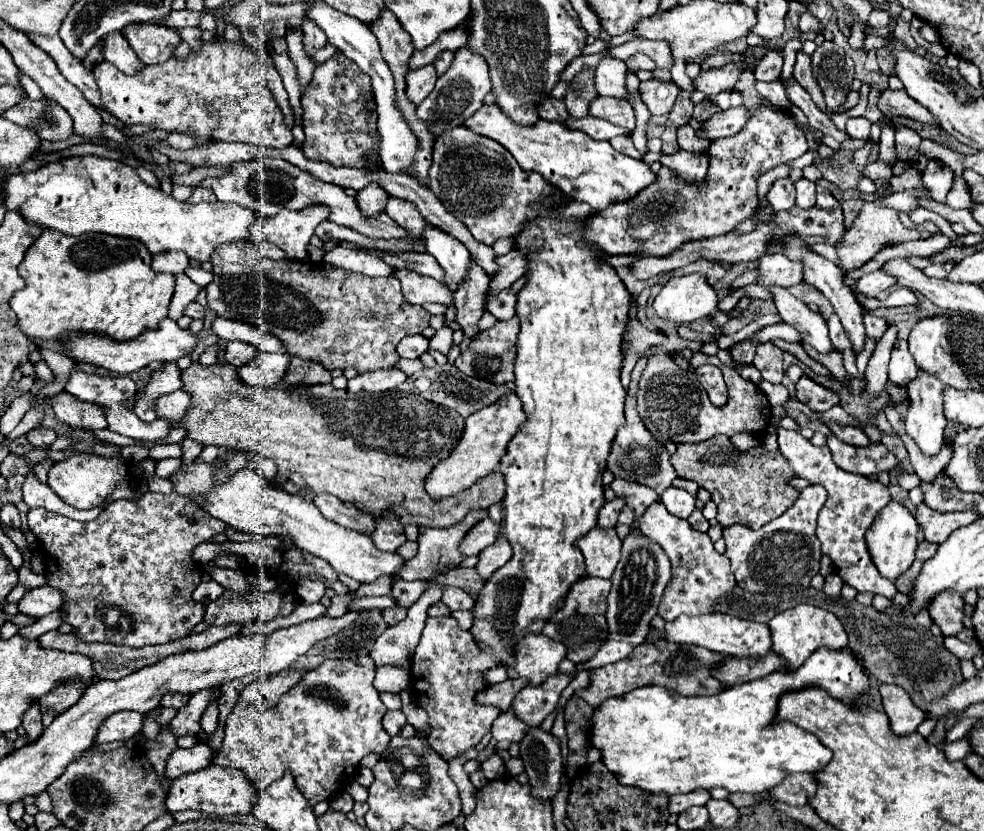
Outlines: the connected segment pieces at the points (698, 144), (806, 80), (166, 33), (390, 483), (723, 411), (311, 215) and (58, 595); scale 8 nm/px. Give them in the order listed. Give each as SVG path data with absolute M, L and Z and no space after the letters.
M684 124L682 128L678 128L678 144L682 150L692 152L692 154L708 154L710 148L710 140L702 140L696 136L696 130L688 124Z
M800 50L798 52L798 60L796 60L796 66L794 66L794 78L798 80L798 84L812 96L812 100L816 102L816 106L820 110L828 110L828 106L824 104L824 96L820 92L820 86L816 84L816 78L812 76L812 68L810 68L810 58Z
M128 24L122 34L134 48L136 56L146 64L162 64L174 54L180 36L176 30L160 24Z
M192 364L182 372L184 390L192 394L192 408L182 422L174 426L184 426L188 436L208 446L224 446L230 450L256 452L260 456L272 458L278 466L278 484L284 484L290 474L300 474L308 488L314 494L328 492L338 496L342 502L356 506L360 512L370 514L374 518L384 516L386 512L398 516L402 524L416 524L428 528L450 528L458 524L472 510L486 510L492 504L498 504L506 494L506 484L502 472L492 472L478 480L472 488L448 496L444 500L432 500L424 490L424 480L428 472L452 454L454 442L460 440L464 432L464 418L450 408L428 402L420 394L408 394L402 390L390 390L384 394L368 394L368 392L352 392L348 388L336 390L332 384L316 384L312 388L260 388L240 384L236 368L232 364Z
M666 352L656 354L650 358L642 378L640 378L640 390L638 390L638 414L644 420L646 428L652 432L652 436L658 442L702 442L710 440L716 434L734 436L740 432L748 434L766 434L766 428L770 424L772 412L768 398L760 388L748 380L744 380L736 370L726 368L718 356L706 356L702 352L696 352L696 366L702 364L714 364L722 370L726 386L728 386L728 404L722 408L716 408L710 400L698 378L692 370L684 370L668 356Z
M310 204L300 212L284 210L276 216L258 218L252 224L252 240L272 242L286 252L286 258L306 260L308 258L308 240L314 234L314 228L328 220L328 208L322 204Z
M52 586L32 588L20 602L18 608L22 614L42 618L54 610L60 610L64 604L64 594Z

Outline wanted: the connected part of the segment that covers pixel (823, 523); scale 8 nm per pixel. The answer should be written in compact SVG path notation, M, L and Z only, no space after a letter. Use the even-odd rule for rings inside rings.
M778 428L778 444L780 444L782 456L786 458L788 466L794 468L796 476L806 478L810 484L820 484L828 492L828 500L818 514L816 536L822 542L822 554L834 560L838 576L846 584L854 586L858 592L872 592L872 594L882 594L886 598L894 598L898 592L894 582L884 580L884 576L880 576L864 542L866 530L870 528L878 512L890 502L888 488L884 488L878 480L872 482L866 476L836 468L832 454L828 452L828 446L820 446L820 448L812 446L810 440L800 436L800 432Z

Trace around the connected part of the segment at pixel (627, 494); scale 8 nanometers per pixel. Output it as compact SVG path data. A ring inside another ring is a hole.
M614 478L614 482L610 484L610 488L616 492L618 498L626 500L626 504L634 510L634 524L632 524L632 532L640 534L640 526L638 526L638 520L640 516L646 512L646 508L656 502L660 496L648 488L648 486L642 486L642 484L636 484L636 482L628 482L628 480L622 480L622 478Z

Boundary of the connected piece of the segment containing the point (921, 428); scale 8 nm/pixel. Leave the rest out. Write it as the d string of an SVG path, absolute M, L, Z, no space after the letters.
M926 372L908 384L910 408L906 416L906 434L918 444L924 456L936 456L944 446L946 416L942 412L944 384Z

